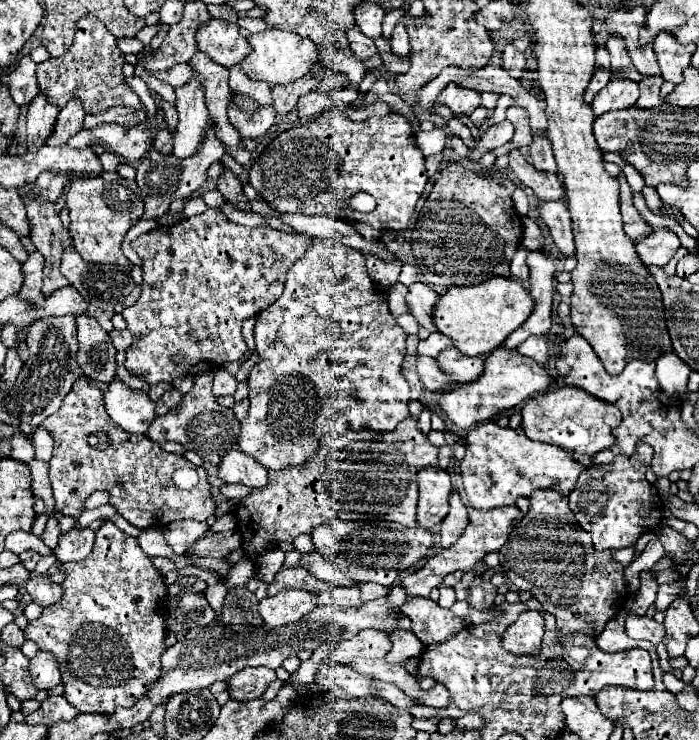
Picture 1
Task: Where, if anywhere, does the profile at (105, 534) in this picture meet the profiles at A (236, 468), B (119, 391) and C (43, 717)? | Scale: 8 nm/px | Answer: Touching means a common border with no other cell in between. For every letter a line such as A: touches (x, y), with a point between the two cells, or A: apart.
A: apart
B: apart
C: touches (70, 704)

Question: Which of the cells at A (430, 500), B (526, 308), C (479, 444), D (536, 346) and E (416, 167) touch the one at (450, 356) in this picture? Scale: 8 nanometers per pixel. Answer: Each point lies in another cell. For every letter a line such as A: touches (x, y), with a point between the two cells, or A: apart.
A: apart
B: touches (468, 355)
C: apart
D: apart
E: apart

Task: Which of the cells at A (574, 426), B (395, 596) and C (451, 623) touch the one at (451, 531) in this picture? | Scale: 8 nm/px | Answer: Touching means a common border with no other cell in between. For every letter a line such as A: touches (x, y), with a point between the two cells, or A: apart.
A: apart
B: apart
C: apart

